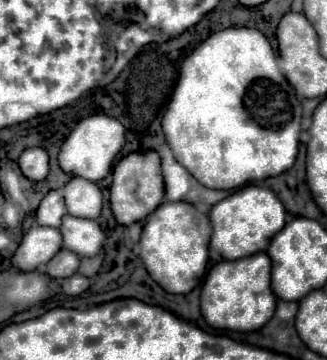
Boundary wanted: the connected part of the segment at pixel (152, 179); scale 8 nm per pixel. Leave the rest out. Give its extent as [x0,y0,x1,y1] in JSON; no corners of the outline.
[110,151,164,225]

